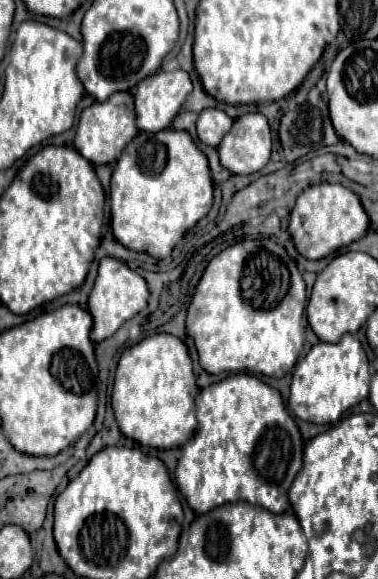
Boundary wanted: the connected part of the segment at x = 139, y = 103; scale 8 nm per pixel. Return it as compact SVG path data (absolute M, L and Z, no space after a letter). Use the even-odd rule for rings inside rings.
M184 69L174 71L156 71L154 75L142 79L134 89L136 99L136 125L140 131L162 131L172 125L172 119L184 107L188 93L192 91L192 81Z

